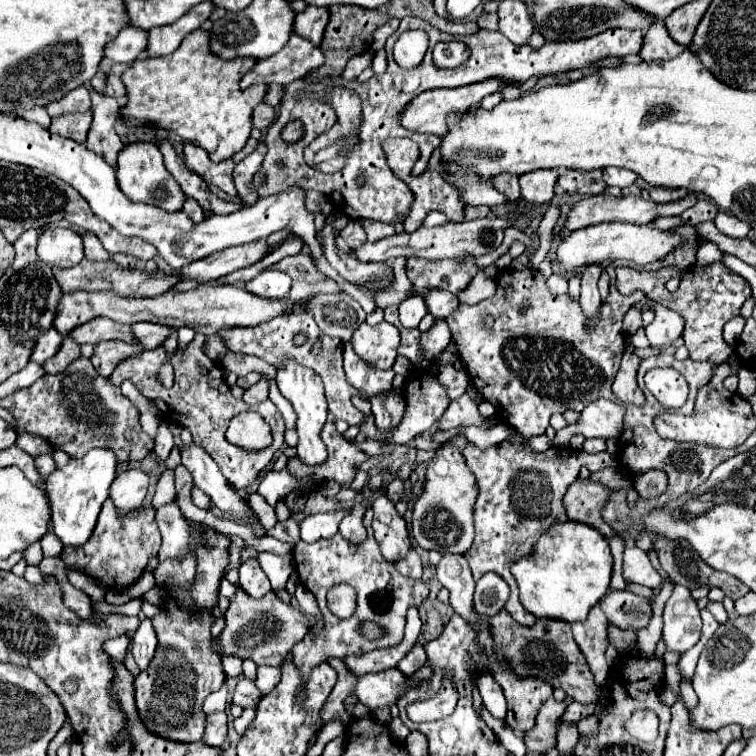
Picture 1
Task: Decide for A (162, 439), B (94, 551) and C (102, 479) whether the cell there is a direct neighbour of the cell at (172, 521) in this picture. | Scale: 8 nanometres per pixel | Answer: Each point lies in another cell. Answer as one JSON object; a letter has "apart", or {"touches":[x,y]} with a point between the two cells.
{"A":"apart","B":{"touches":[159,532]},"C":"apart"}

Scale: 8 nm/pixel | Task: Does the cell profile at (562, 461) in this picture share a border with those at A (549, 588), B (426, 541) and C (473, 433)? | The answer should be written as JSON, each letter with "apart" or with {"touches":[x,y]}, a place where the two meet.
{"A":{"touches":[522,558]},"B":{"touches":[474,502]},"C":{"touches":[485,447]}}

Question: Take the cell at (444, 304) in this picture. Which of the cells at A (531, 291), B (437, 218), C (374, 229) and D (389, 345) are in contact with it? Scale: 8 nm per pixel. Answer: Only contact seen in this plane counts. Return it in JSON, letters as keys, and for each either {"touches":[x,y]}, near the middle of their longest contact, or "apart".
{"A":{"touches":[455,311]},"B":"apart","C":"apart","D":"apart"}

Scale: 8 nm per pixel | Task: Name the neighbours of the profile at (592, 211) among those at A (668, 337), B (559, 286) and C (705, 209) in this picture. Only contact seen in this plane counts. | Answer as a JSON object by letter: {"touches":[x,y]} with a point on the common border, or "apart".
{"A":"apart","B":"apart","C":{"touches":[688,208]}}

